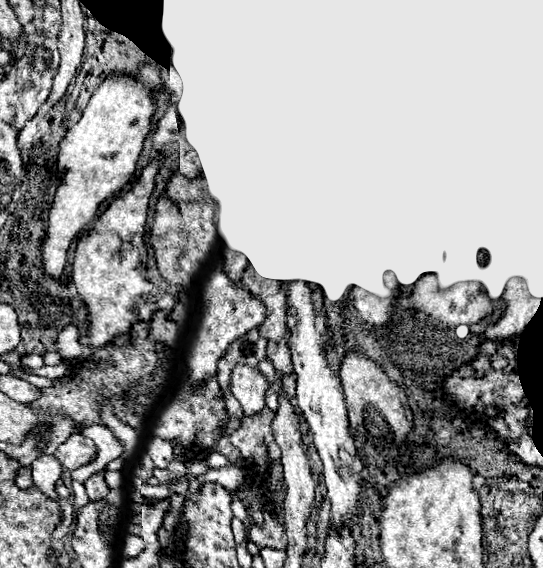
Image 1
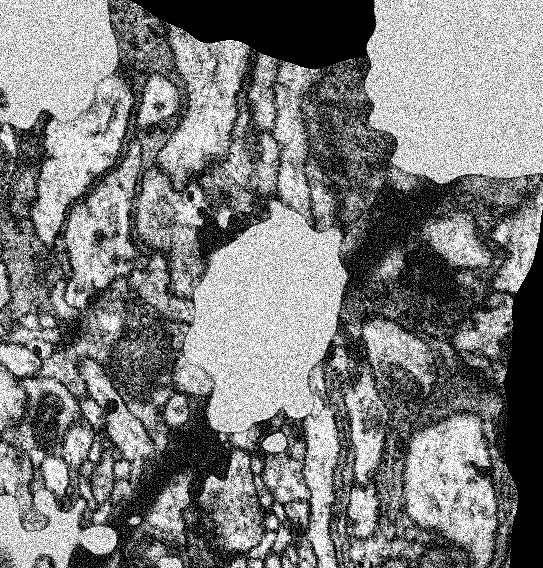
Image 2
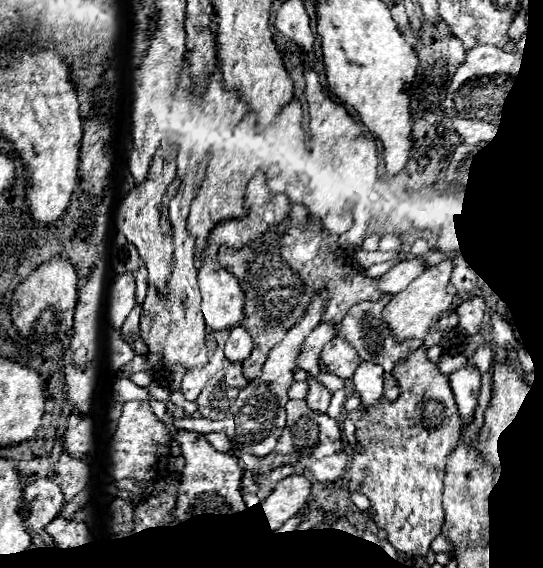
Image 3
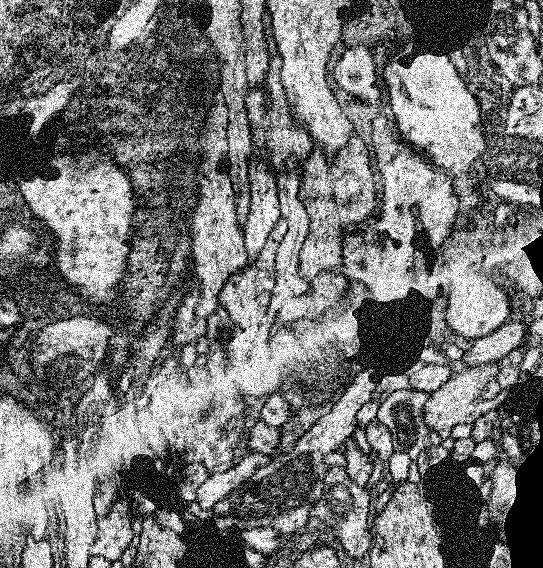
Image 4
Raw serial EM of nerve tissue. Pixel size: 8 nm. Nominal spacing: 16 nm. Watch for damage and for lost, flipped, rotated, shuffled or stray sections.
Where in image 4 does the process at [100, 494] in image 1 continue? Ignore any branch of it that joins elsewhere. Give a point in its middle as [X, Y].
[359, 471]

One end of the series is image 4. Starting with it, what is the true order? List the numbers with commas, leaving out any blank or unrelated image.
4, 2, 3, 1

